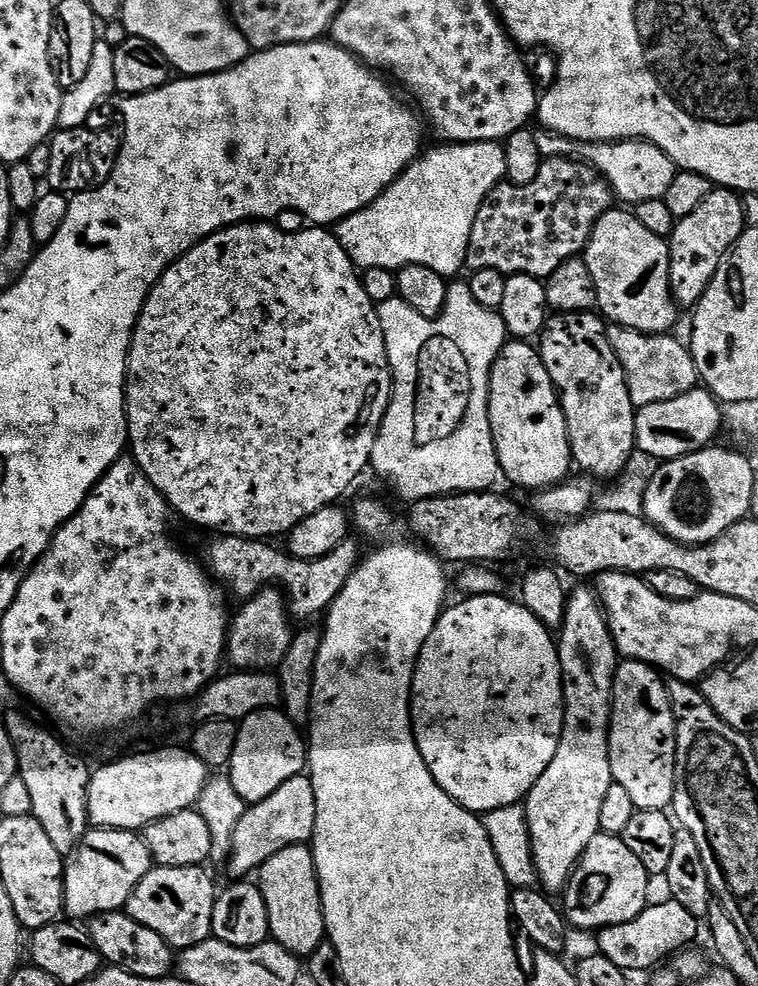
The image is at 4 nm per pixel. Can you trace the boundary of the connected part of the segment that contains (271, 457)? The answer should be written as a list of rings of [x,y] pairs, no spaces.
[[[245,222],[234,224],[231,228],[224,228],[221,232],[216,232],[212,236],[207,236],[199,244],[195,244],[192,249],[184,253],[175,265],[165,270],[160,275],[160,280],[151,292],[148,293],[144,308],[140,316],[136,319],[136,328],[132,331],[132,345],[128,348],[128,379],[126,381],[126,407],[128,410],[128,443],[130,445],[130,455],[135,460],[137,466],[147,474],[150,482],[168,501],[173,509],[176,508],[192,524],[197,524],[200,528],[213,528],[216,534],[225,536],[246,536],[249,538],[276,538],[279,532],[283,534],[291,533],[296,525],[300,524],[310,514],[318,510],[335,505],[336,500],[360,475],[363,474],[372,462],[372,451],[374,442],[380,433],[380,427],[384,421],[384,415],[388,409],[388,403],[392,401],[392,371],[388,365],[388,355],[386,354],[386,338],[382,334],[380,319],[376,313],[376,305],[366,294],[358,269],[352,260],[342,250],[342,246],[336,240],[331,231],[320,226],[308,226],[305,232],[283,232],[280,228],[275,228],[272,222]]]

